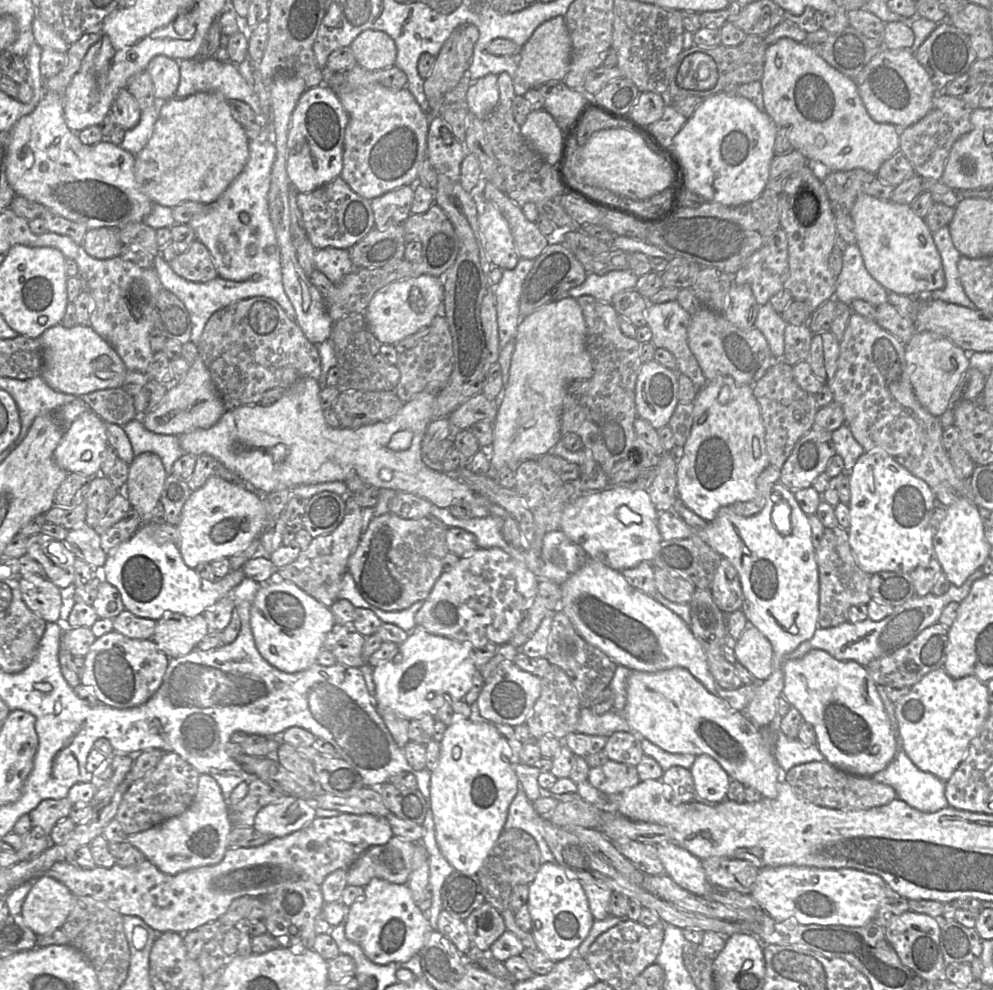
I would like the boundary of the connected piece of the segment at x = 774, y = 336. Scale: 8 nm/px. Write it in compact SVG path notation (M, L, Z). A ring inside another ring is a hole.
M770 304L759 307L754 328L757 328L765 337L775 359L782 359L784 355L784 332L787 323L782 319Z

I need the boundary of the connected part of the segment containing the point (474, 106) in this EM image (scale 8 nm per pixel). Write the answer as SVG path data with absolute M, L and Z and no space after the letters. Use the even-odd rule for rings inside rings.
M487 74L472 82L467 90L468 109L483 121L496 108L499 100L498 75Z

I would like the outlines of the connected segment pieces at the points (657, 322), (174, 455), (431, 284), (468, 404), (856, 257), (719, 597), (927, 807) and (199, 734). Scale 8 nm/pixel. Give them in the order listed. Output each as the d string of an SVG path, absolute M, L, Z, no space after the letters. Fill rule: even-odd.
M677 300L649 304L645 312L647 326L651 329L651 342L656 348L668 350L675 358L677 372L691 379L697 389L708 382L688 346L688 326L691 315Z
M137 419L129 421L122 427L129 438L134 456L145 452L157 454L167 475L172 474L174 462L186 454L180 446L179 436L151 432Z
M421 275L388 284L369 302L364 315L368 330L382 343L394 345L423 327L442 312L444 288L442 277Z
M480 393L456 408L448 418L454 430L464 430L482 420L494 422L498 408L495 400Z
M847 245L842 256L842 269L836 277L836 302L848 306L856 299L877 307L888 301L888 291L867 271L857 245Z
M722 557L714 575L711 592L716 604L725 614L743 606L743 591L738 572L725 557Z
M877 685L877 690L883 702L885 711L889 717L891 728L896 741L896 752L892 761L883 770L872 777L876 782L887 784L894 788L897 798L906 802L909 806L925 813L934 813L949 806L945 797L945 782L935 775L920 770L906 755L900 736L899 725L895 713L895 703L892 702L885 691L885 686Z
M194 714L185 719L185 721L182 724L182 744L184 748L190 752L193 755L198 755L198 756L207 756L211 755L218 750L224 750L229 756L232 758L237 757L238 755L242 754L242 747L240 744L235 744L235 743L227 743L227 744L222 744L220 742L220 737L219 737L219 732L218 732L218 727L216 722L208 715L202 715L202 714Z

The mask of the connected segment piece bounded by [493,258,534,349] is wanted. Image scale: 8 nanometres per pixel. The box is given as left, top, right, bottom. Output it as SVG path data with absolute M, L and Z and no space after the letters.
M520 258L514 269L503 270L501 281L494 287L500 349L516 337L522 320L519 309L522 286L533 265L534 260Z

